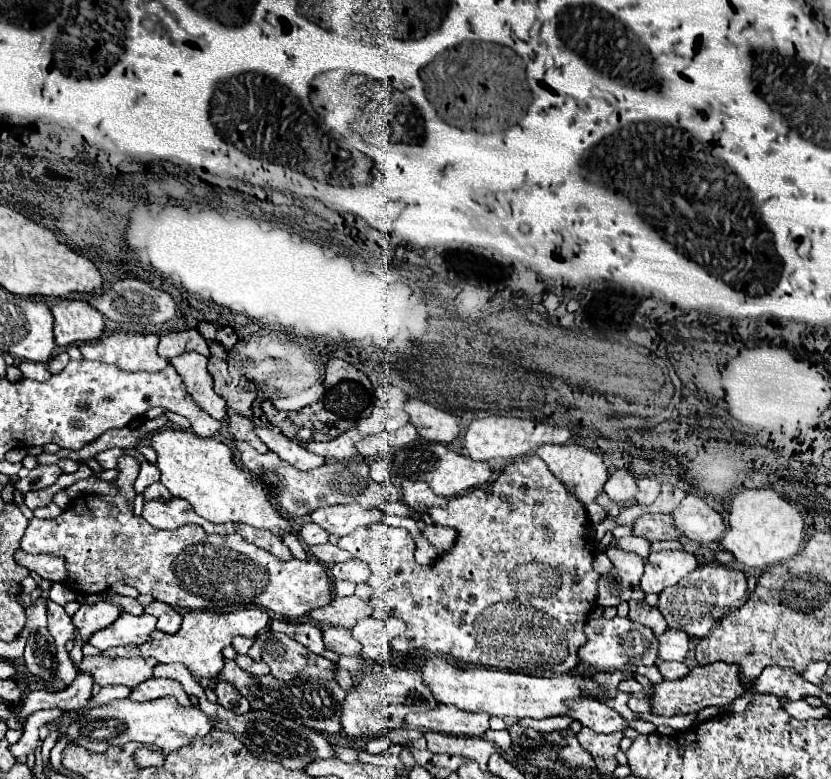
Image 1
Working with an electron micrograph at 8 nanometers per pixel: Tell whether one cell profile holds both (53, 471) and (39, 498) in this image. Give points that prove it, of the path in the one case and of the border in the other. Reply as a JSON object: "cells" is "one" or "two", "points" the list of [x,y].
{"cells":"two","points":[[24,495],[31,491],[49,488],[50,486],[52,486],[52,484],[55,484]]}

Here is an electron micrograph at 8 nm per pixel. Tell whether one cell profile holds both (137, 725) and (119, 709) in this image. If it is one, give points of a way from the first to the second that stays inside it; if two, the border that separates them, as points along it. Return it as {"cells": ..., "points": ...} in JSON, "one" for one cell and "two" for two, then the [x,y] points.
{"cells":"one","points":[[130,718]]}

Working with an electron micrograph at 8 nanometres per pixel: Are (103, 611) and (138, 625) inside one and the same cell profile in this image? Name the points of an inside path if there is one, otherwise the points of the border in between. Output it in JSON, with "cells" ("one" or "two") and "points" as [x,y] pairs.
{"cells":"two","points":[[88,643],[90,636],[94,632],[98,632],[98,630],[106,628],[107,625],[115,622],[123,611]]}

